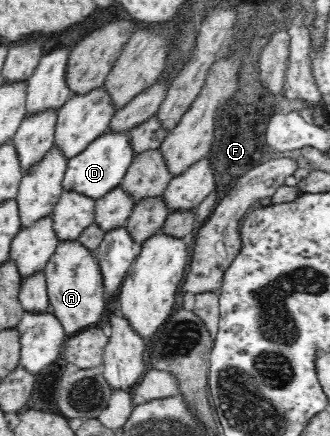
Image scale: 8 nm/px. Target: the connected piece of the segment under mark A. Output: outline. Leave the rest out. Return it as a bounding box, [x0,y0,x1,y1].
[43,239,106,336]

